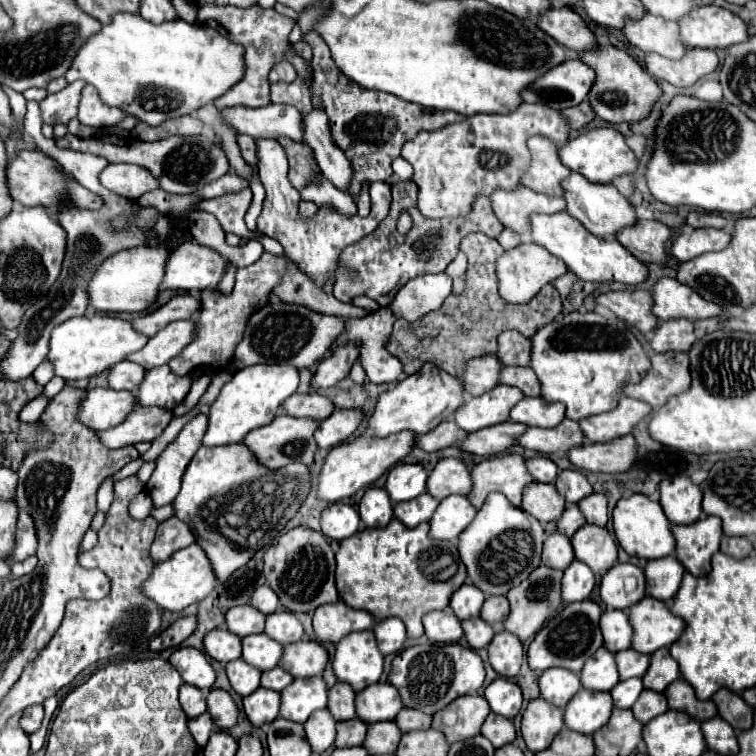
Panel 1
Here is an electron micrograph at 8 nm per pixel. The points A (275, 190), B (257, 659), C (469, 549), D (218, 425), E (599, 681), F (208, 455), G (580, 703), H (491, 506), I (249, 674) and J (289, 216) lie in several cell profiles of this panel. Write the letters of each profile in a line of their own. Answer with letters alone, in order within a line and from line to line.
A J
B
C H
D
E
F
G
I

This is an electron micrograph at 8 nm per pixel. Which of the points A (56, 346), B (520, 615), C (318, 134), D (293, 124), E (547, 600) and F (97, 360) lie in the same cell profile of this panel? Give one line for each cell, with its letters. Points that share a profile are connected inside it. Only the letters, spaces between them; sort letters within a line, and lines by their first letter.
A F
B E
C
D

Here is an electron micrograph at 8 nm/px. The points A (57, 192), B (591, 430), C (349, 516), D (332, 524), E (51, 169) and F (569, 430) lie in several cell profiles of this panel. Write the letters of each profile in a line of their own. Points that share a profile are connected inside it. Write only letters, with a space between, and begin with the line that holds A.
A E
B
C D
F

